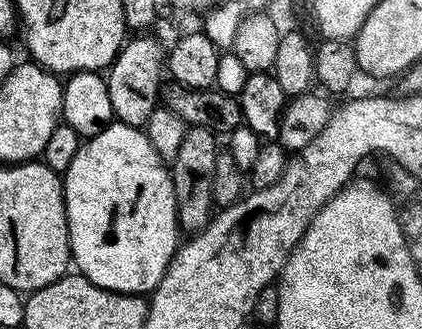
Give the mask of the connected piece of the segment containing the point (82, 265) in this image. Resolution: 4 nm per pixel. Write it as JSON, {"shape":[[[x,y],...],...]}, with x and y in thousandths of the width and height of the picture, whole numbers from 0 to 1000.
{"shape":[[[263,374],[227,413],[201,419],[152,529],[152,571],[166,775],[182,827],[227,872],[277,891],[346,897],[367,878],[427,742],[427,687],[400,511],[374,480],[344,401],[325,380]]]}

